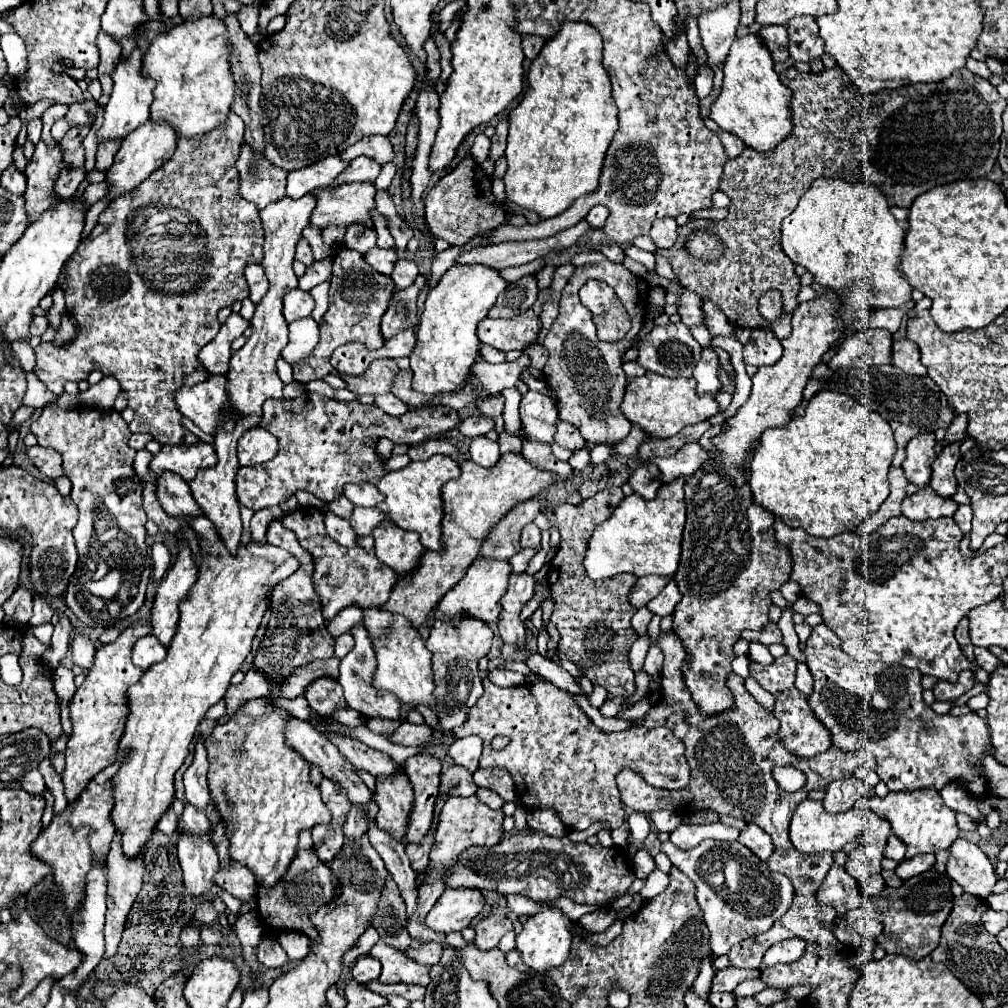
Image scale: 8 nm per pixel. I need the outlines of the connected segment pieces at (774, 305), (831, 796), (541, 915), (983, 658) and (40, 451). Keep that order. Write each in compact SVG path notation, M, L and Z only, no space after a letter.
M776 290L766 292L766 294L760 298L760 314L762 314L766 320L774 320L780 312L782 312L782 296L780 296Z
M854 776L844 778L844 780L834 780L832 784L826 786L824 808L828 812L846 812L864 794L868 794L868 784L858 780L858 778L854 778Z
M550 908L550 910L542 910L534 916L528 918L528 922L524 924L522 932L516 936L516 948L522 954L522 962L526 966L530 966L536 972L548 972L554 966L560 966L562 962L566 962L568 952L570 952L570 944L572 944L572 930L570 930L570 918L564 916L562 910L558 908Z
M974 648L974 656L986 672L992 672L996 666L1000 666L1000 660L988 648Z
M32 446L32 448L26 448L26 456L30 458L30 462L34 466L38 466L42 470L42 474L50 480L56 480L58 476L64 474L64 468L62 468L62 458L56 450L52 448L42 448L42 446Z

